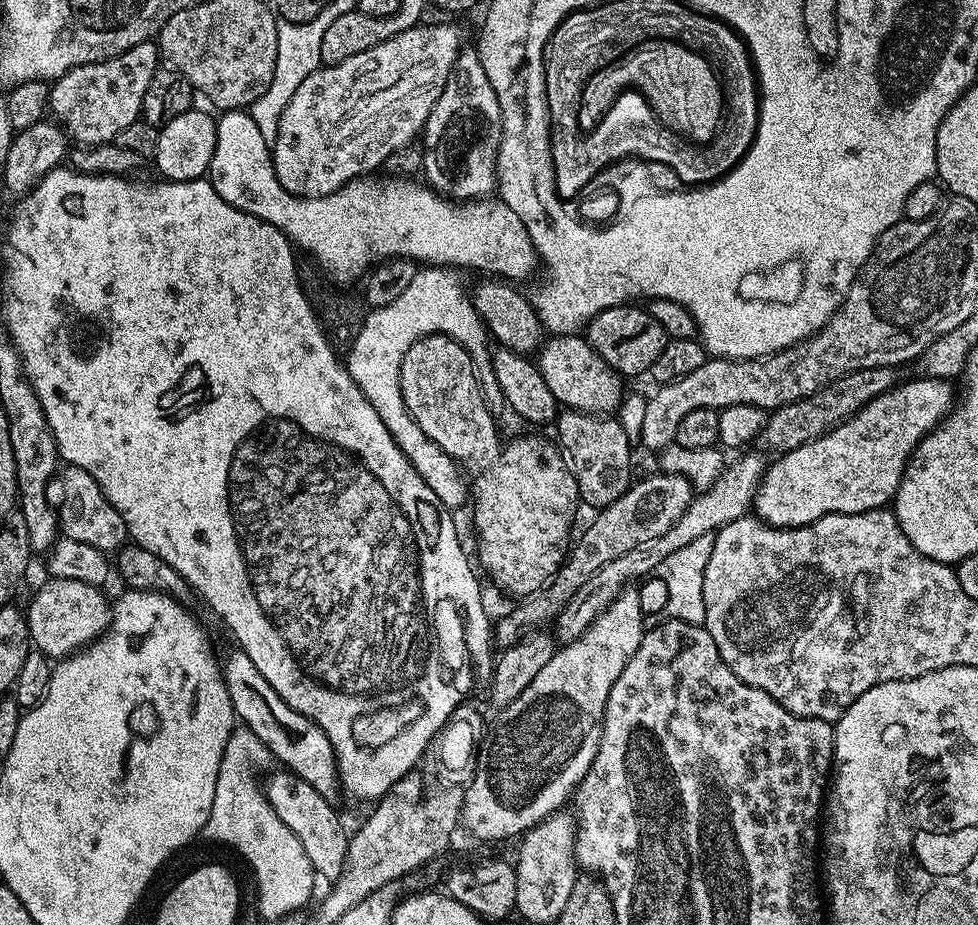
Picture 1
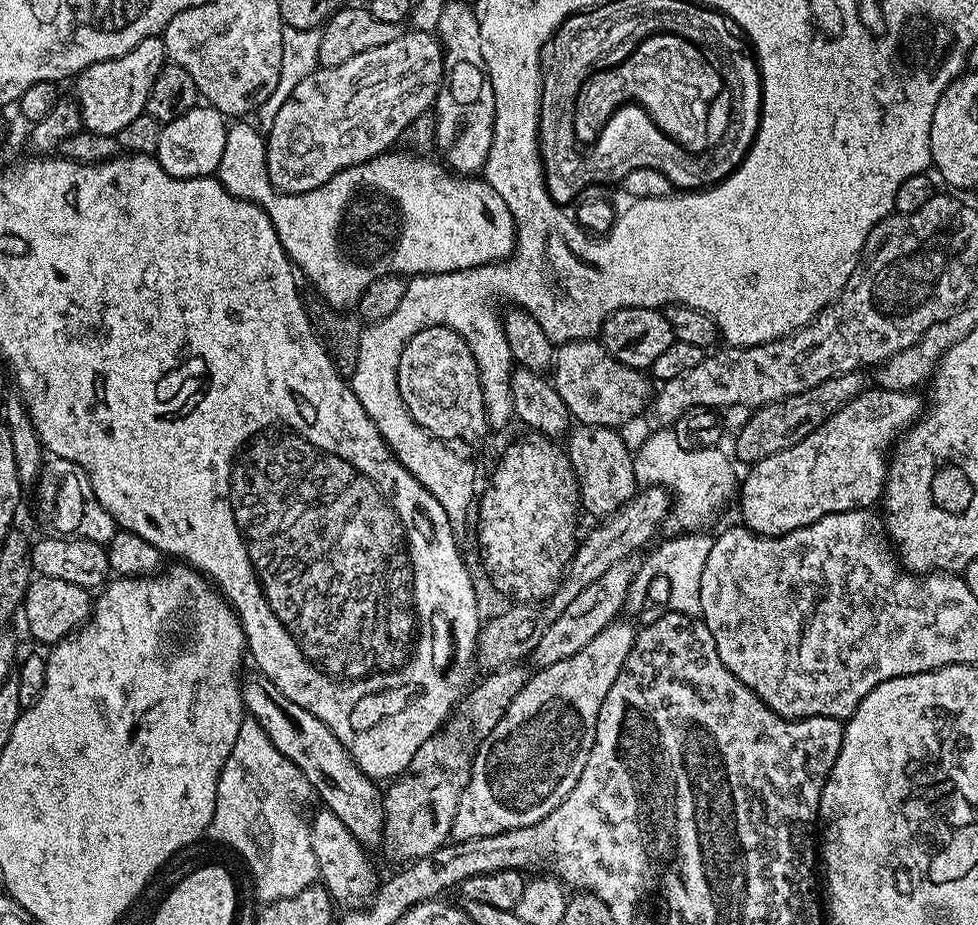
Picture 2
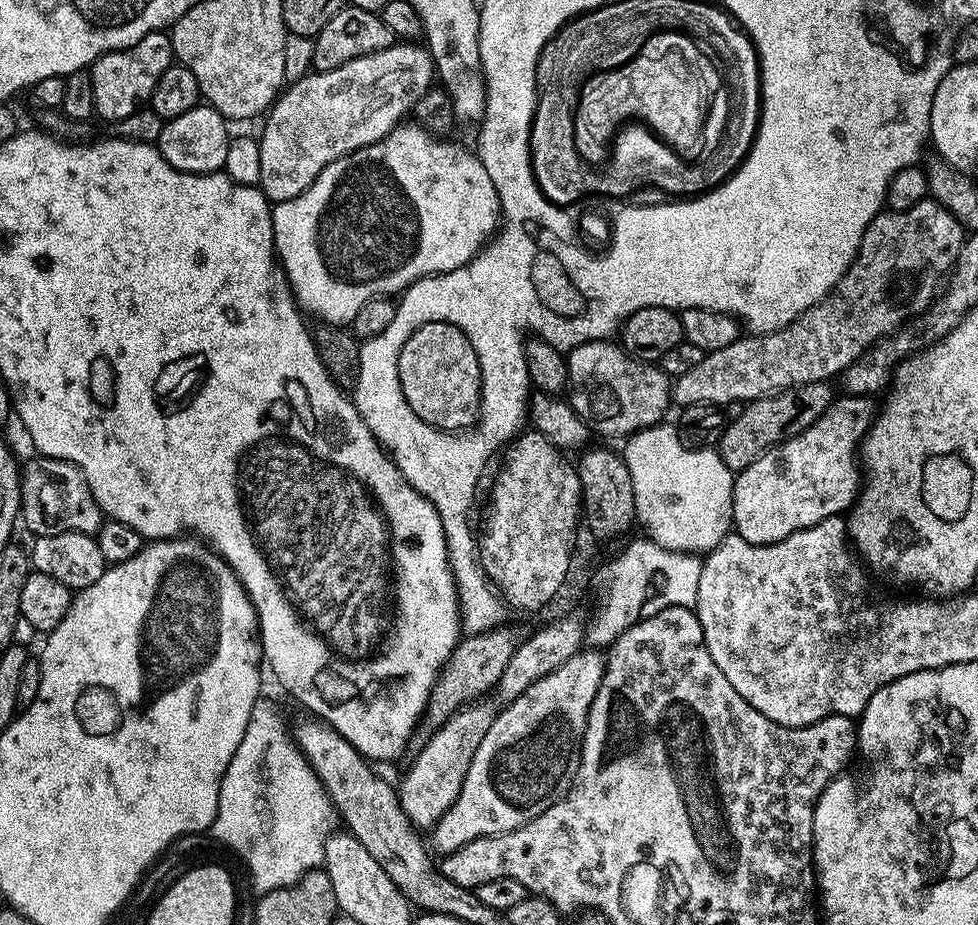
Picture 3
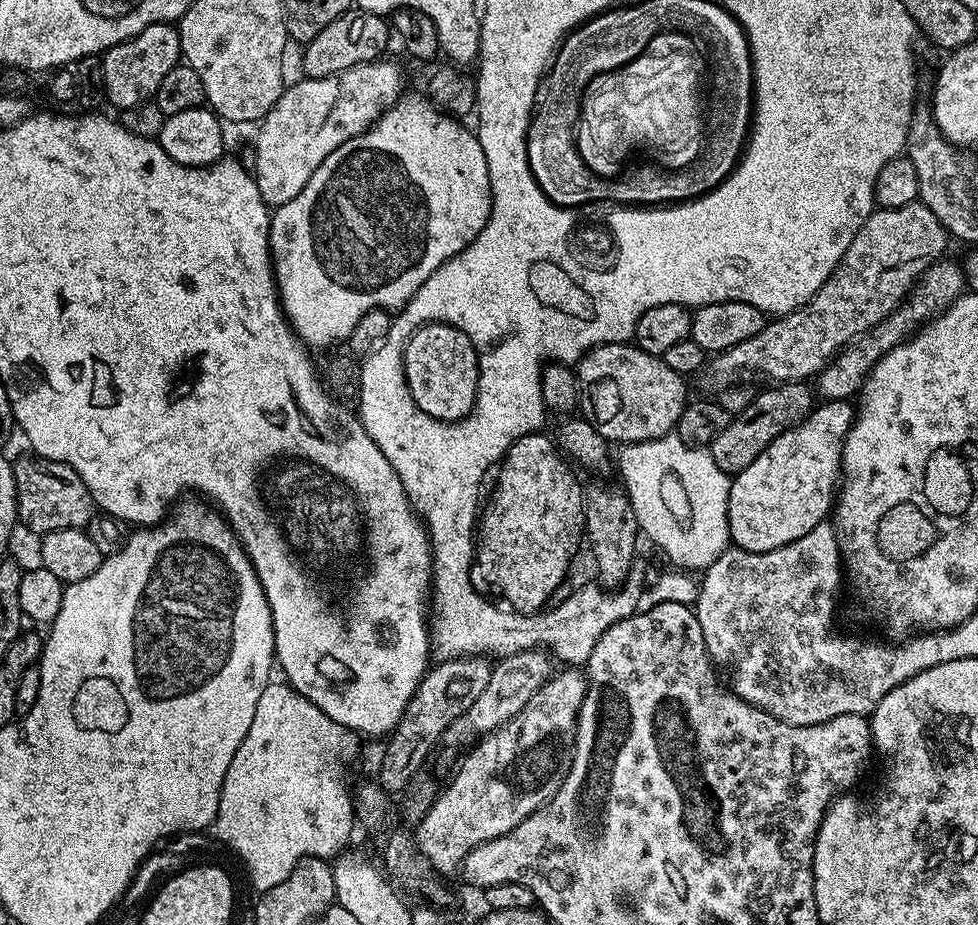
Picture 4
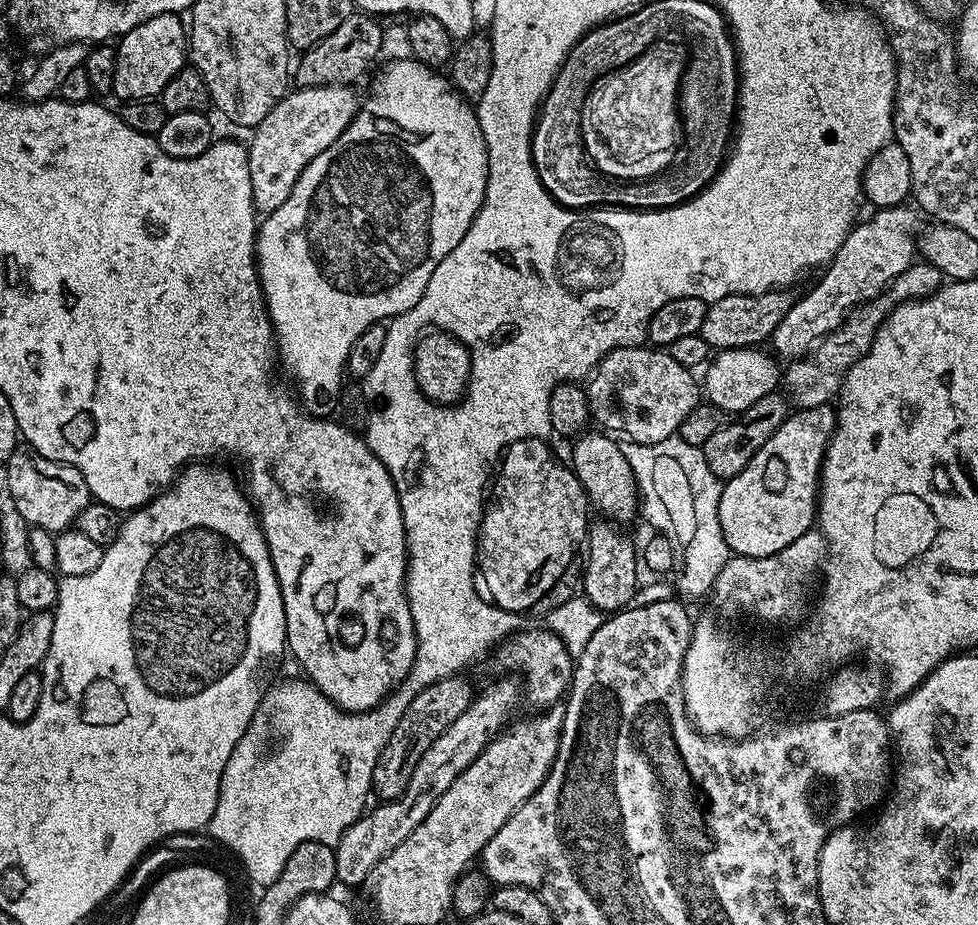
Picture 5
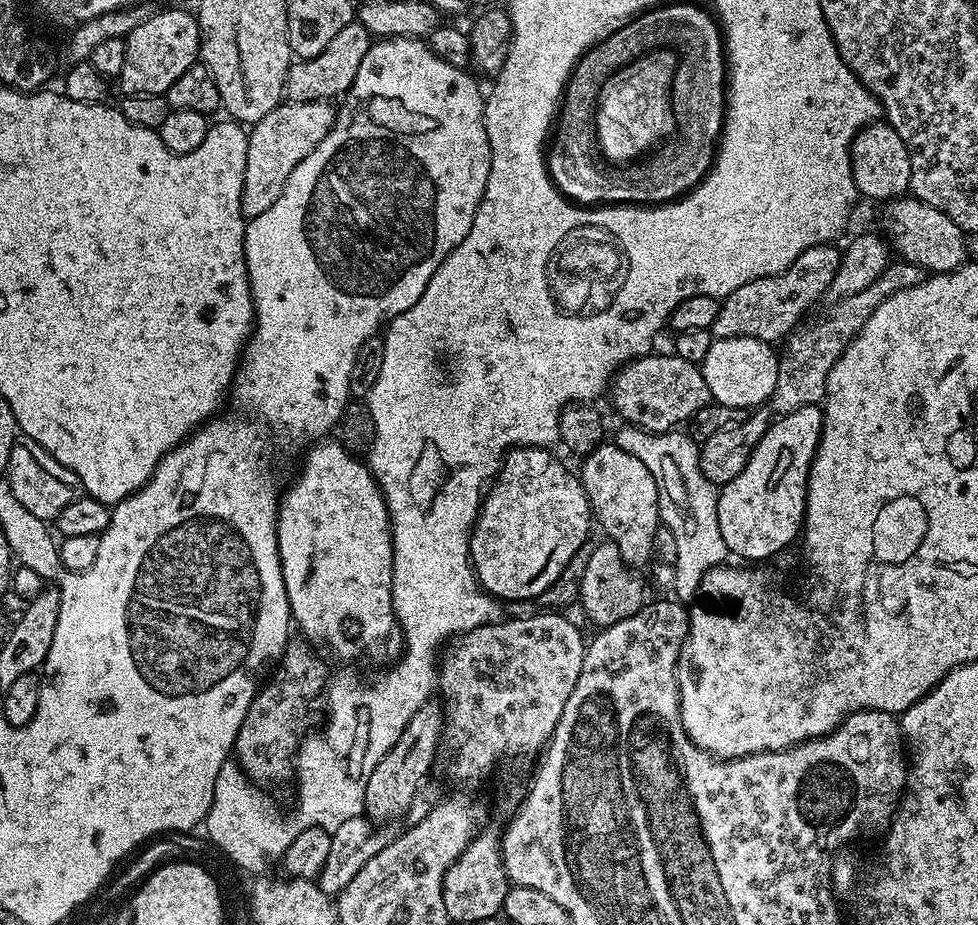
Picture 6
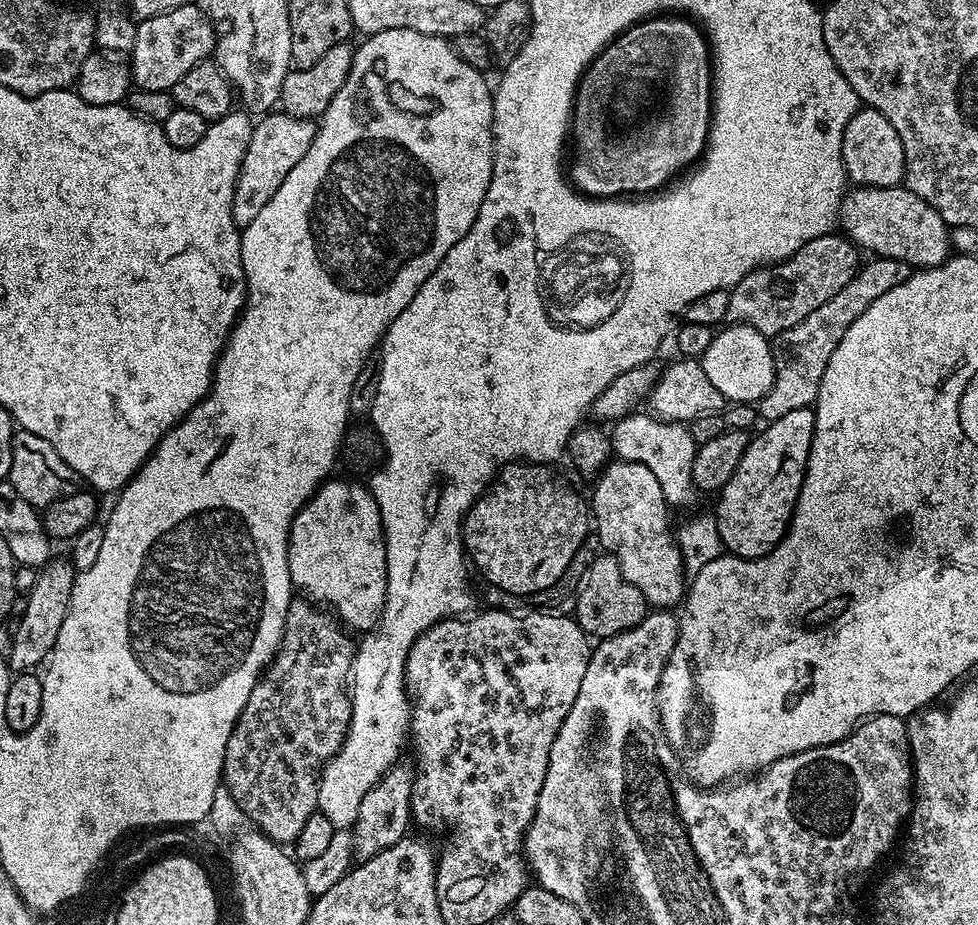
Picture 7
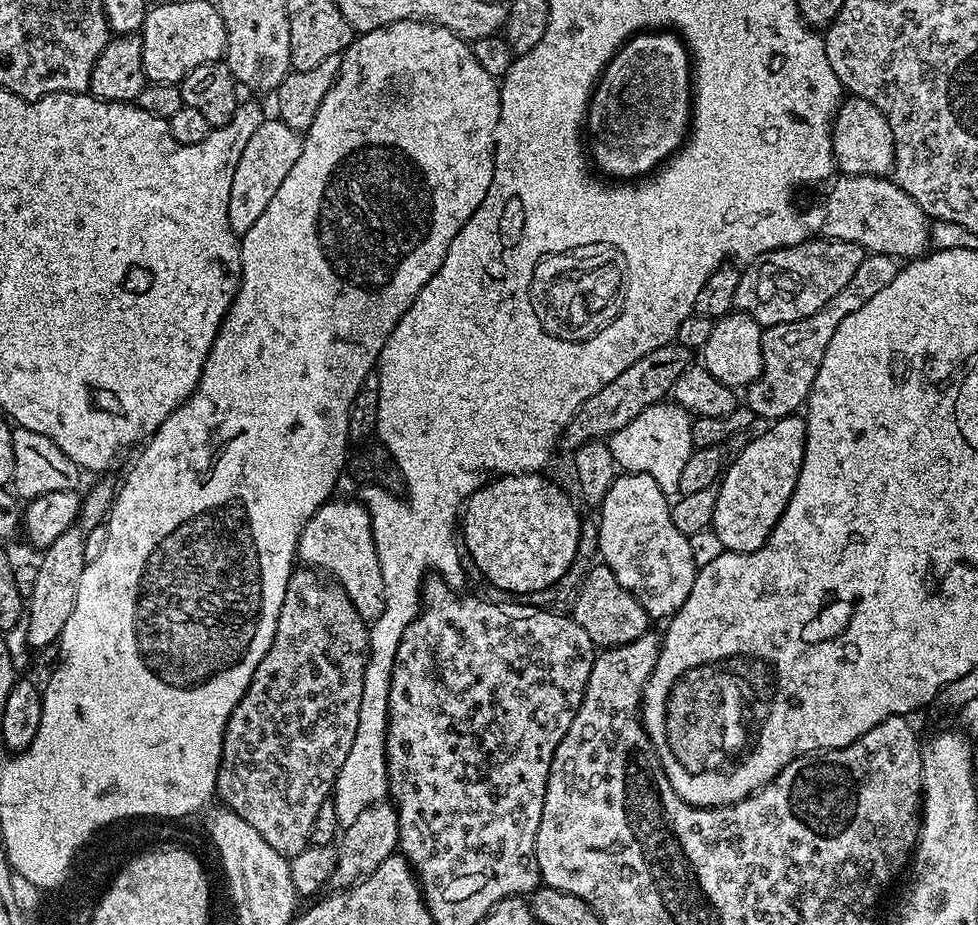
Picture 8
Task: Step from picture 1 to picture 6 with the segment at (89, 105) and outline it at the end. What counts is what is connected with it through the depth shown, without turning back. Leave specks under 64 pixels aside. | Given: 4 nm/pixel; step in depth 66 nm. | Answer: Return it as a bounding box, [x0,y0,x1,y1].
[118,8,200,96]

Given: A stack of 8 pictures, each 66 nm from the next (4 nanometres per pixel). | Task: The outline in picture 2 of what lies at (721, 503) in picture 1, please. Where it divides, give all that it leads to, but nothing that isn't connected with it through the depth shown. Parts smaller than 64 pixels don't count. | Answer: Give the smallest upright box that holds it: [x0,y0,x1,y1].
[530,559,637,669]

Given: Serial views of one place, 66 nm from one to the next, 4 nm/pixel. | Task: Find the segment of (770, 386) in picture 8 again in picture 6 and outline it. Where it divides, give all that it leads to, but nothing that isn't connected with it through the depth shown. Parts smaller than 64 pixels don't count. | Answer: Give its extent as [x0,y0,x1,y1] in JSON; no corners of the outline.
[770,259,924,413]

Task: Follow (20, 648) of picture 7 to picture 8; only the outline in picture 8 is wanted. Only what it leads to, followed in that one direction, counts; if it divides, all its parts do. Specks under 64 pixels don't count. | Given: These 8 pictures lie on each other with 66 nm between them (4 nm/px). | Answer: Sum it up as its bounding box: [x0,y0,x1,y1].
[26,478,117,650]

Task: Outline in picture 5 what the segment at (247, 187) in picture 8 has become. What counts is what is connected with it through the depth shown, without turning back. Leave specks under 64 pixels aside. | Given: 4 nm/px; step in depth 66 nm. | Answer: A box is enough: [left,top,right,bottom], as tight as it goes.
[247,84,358,214]

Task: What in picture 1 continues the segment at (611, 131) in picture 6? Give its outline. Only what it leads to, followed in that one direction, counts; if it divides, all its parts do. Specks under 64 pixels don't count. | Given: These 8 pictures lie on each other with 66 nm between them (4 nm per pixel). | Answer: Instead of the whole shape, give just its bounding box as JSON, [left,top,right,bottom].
[578,38,726,145]

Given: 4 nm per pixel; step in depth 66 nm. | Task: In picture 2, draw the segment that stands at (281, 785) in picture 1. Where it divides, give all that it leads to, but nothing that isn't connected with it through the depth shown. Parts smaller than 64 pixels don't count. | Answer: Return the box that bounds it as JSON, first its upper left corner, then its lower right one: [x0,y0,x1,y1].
[310,808,378,906]

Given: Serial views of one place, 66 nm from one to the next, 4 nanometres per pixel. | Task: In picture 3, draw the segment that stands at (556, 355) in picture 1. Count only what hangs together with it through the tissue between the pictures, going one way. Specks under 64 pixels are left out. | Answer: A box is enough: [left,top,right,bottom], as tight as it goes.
[566,339,672,438]

